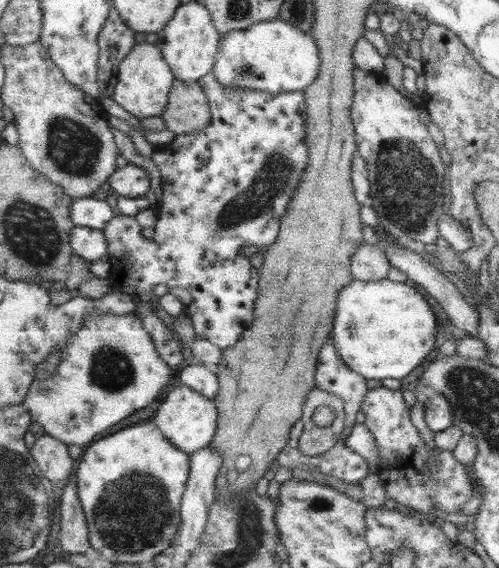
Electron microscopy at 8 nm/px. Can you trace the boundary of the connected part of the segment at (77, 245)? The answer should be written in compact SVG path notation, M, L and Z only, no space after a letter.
M75 225L71 230L70 243L75 253L87 261L103 259L110 250L103 231L86 226Z

